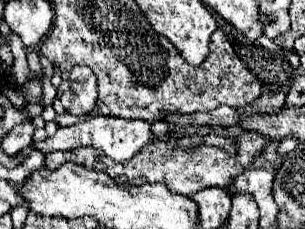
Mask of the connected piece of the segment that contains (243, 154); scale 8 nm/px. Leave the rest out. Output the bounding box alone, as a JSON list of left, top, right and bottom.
[44,132,270,196]

